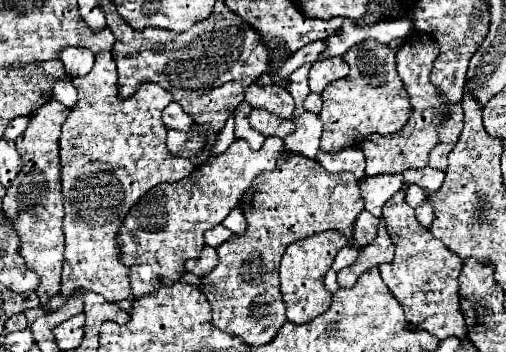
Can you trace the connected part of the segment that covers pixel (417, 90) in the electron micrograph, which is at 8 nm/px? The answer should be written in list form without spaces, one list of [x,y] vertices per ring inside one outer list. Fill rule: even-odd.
[[[412,31],[406,39],[402,39],[402,49],[396,53],[396,69],[404,83],[404,89],[410,97],[412,113],[408,117],[408,123],[392,133],[392,135],[370,135],[366,141],[362,141],[362,151],[366,155],[366,175],[380,175],[380,173],[402,173],[406,169],[424,169],[428,165],[430,151],[440,143],[438,129],[446,115],[450,115],[450,107],[440,95],[440,91],[430,85],[430,71],[434,65],[434,59],[438,57],[440,47],[434,41],[434,37]]]

